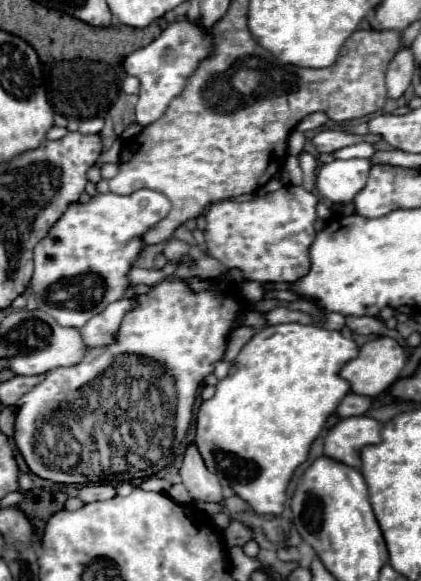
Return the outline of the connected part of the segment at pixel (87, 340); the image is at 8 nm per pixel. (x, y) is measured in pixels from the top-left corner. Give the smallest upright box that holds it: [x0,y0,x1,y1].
[78,298,134,346]

